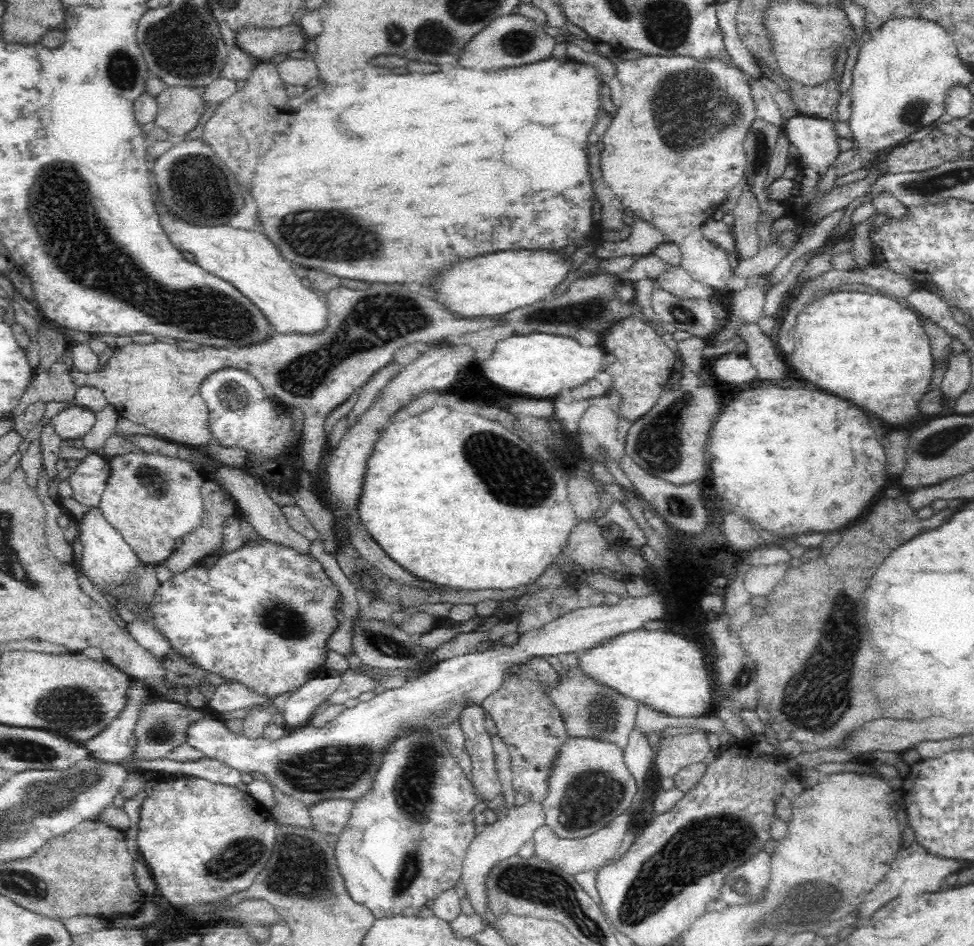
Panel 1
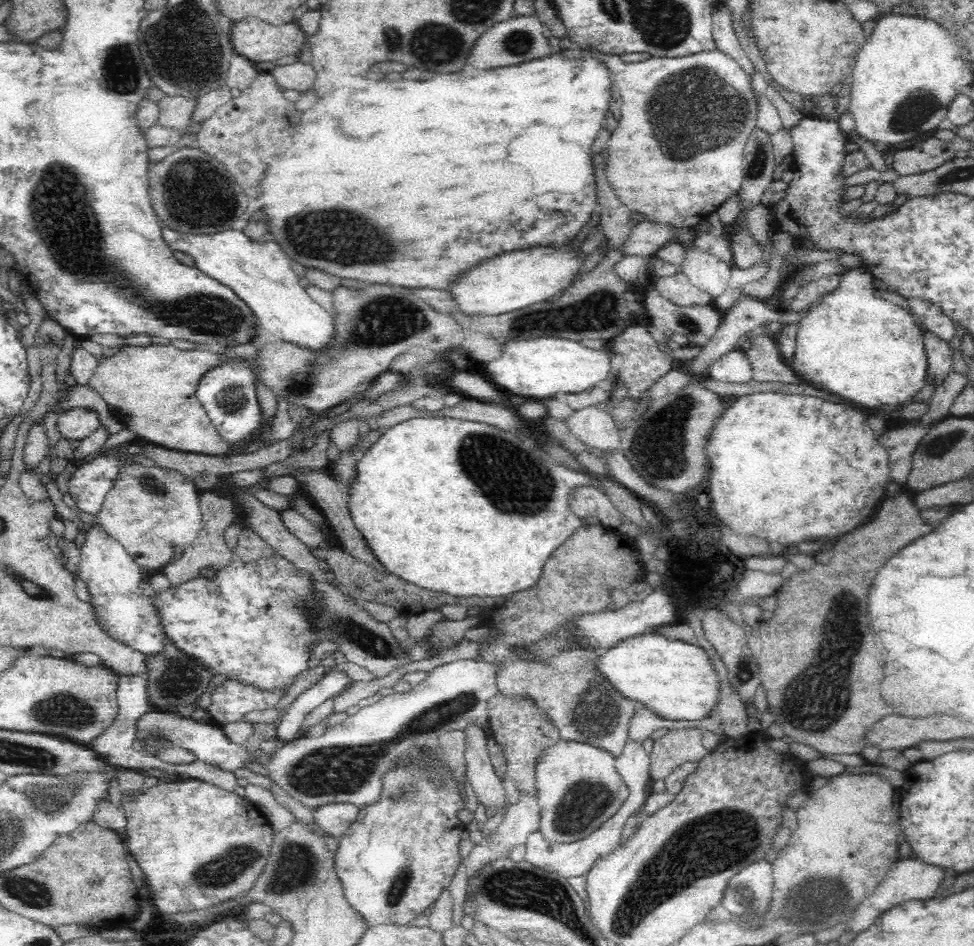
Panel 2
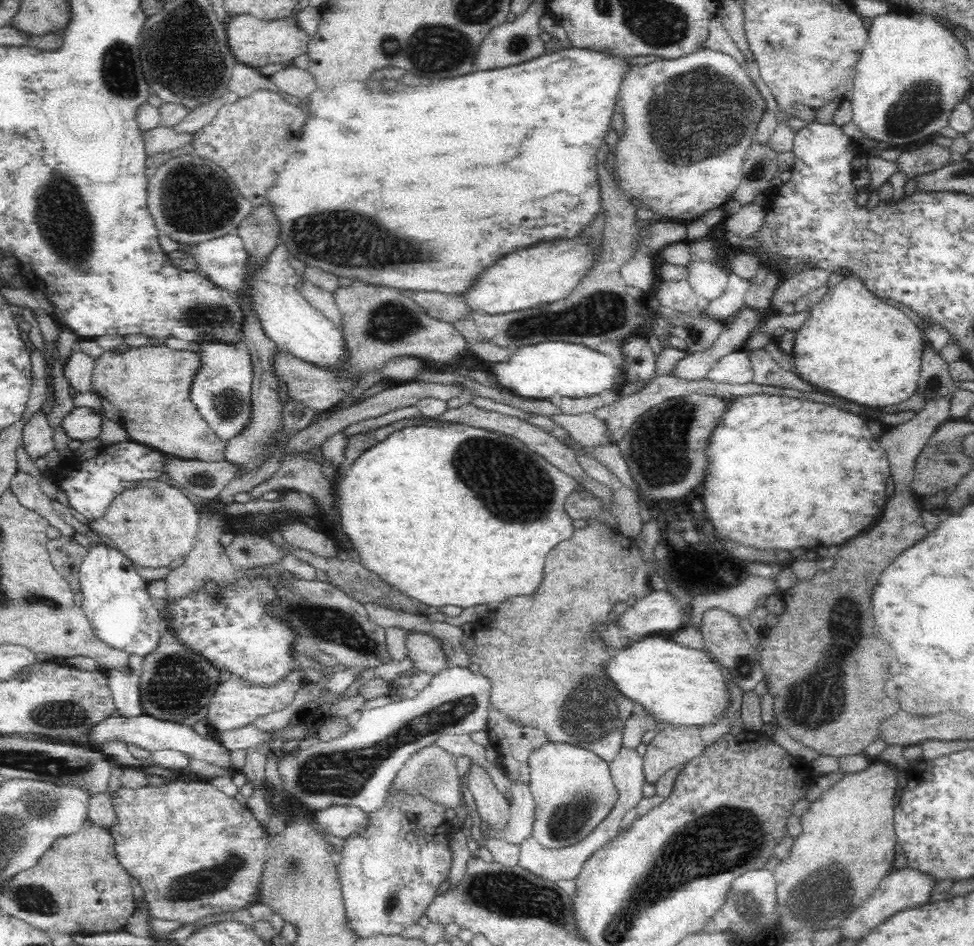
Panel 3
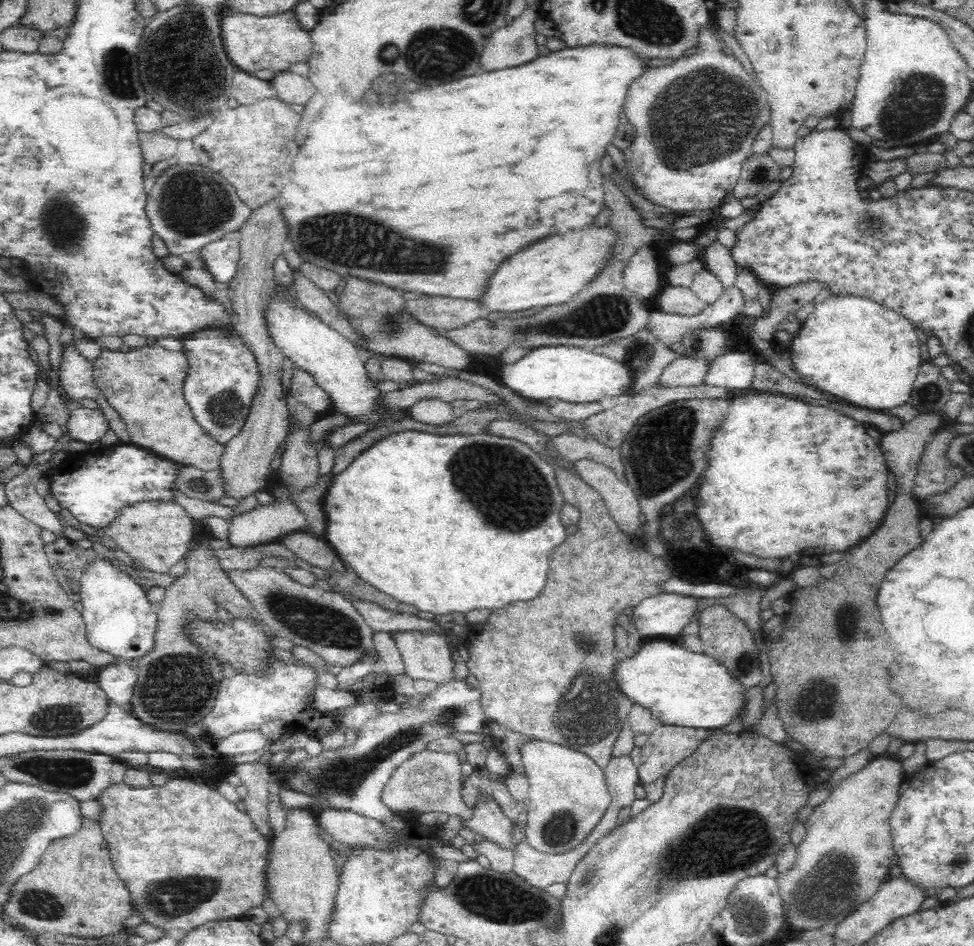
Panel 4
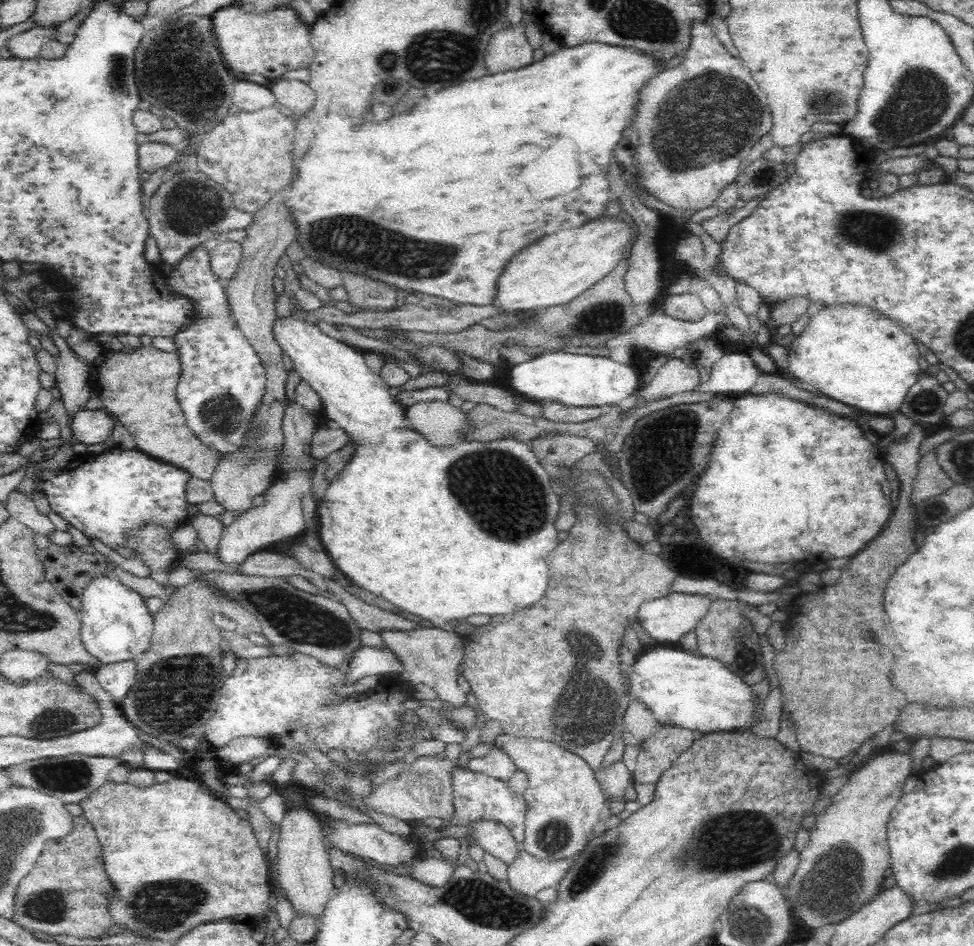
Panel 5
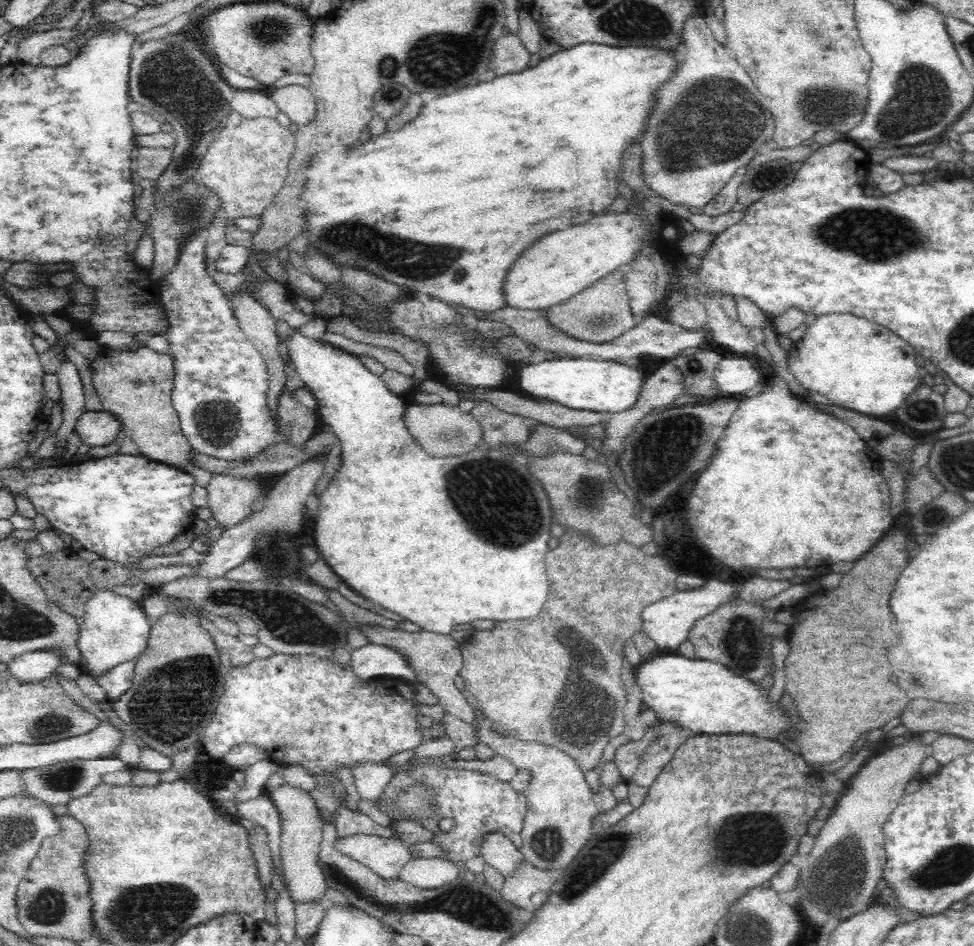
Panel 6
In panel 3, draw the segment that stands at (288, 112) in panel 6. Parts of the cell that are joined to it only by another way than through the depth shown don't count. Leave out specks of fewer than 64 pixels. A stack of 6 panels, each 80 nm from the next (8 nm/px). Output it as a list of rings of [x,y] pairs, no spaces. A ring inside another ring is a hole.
[[[290,65],[278,72],[274,72],[268,78],[277,86],[280,92],[284,92],[289,96],[300,96],[306,98],[310,96],[310,92],[314,90],[314,75],[310,71],[296,68]]]

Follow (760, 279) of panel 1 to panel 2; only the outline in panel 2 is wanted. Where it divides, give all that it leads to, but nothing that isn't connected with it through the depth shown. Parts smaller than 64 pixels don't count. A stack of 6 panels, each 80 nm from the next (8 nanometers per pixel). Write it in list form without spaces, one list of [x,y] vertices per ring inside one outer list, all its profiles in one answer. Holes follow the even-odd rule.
[[[742,294],[736,300],[735,303],[722,314],[722,320],[720,326],[716,329],[716,332],[712,335],[712,338],[701,348],[700,354],[689,360],[686,364],[688,371],[694,373],[698,377],[706,377],[708,375],[708,368],[711,364],[718,360],[723,354],[734,351],[738,348],[737,342],[739,338],[745,337],[746,333],[754,328],[758,328],[760,324],[767,322],[781,322],[784,325],[797,325],[800,313],[796,311],[782,311],[771,310],[766,307],[766,302],[760,300],[760,298],[754,298],[750,294]]]

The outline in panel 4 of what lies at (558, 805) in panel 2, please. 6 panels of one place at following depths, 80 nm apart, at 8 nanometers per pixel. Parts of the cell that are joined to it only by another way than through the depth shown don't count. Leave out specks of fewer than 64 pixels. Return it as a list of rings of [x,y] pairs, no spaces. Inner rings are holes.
[[[538,740],[522,746],[522,761],[529,780],[525,840],[544,853],[572,850],[594,830],[612,802],[604,769],[584,751]]]

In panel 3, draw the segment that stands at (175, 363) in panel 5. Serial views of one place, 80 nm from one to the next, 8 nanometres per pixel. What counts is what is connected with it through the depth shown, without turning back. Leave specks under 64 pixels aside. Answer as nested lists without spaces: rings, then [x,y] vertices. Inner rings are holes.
[[[163,345],[130,347],[123,354],[109,352],[95,359],[91,378],[91,390],[120,409],[123,427],[129,440],[151,447],[153,450],[180,458],[198,458],[204,461],[224,459],[227,441],[220,440],[212,431],[208,421],[202,417],[196,403],[192,401],[191,390],[194,378],[204,364],[200,350],[173,350]]]

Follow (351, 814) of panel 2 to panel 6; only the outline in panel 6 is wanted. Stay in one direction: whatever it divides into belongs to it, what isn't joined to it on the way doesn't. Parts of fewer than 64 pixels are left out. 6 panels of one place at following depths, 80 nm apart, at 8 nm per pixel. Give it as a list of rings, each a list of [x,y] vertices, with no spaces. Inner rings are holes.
[[[378,834],[337,836],[334,846],[387,880],[398,880],[398,871],[412,858],[410,844],[404,843],[395,834],[392,838]]]

